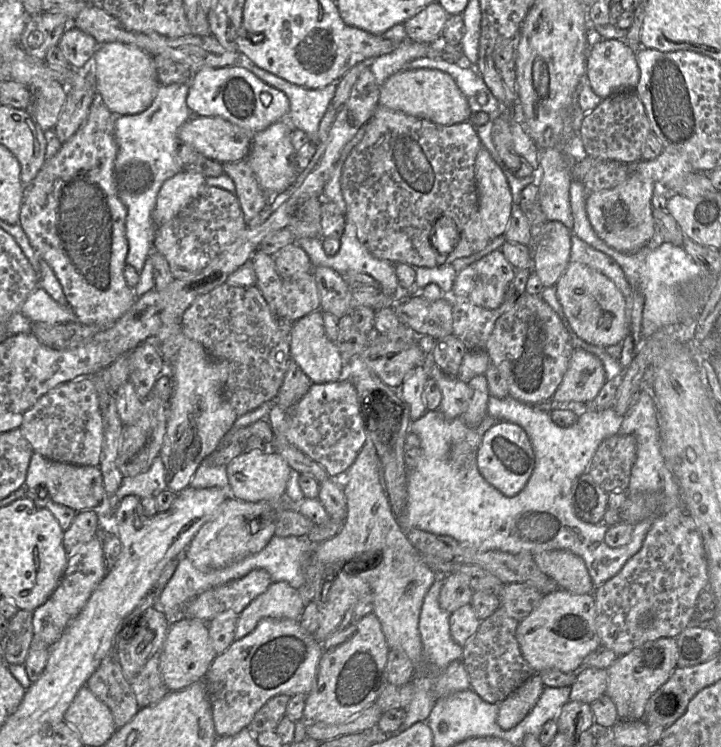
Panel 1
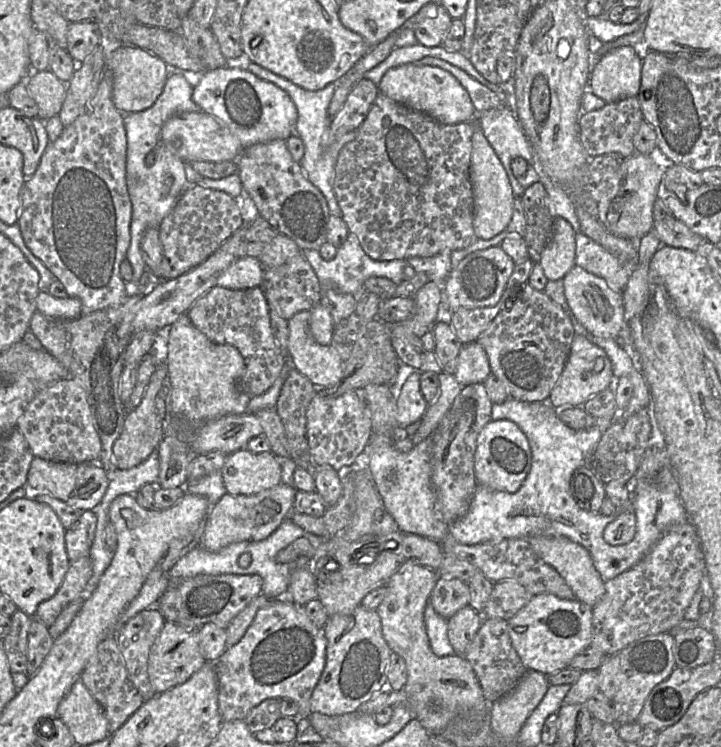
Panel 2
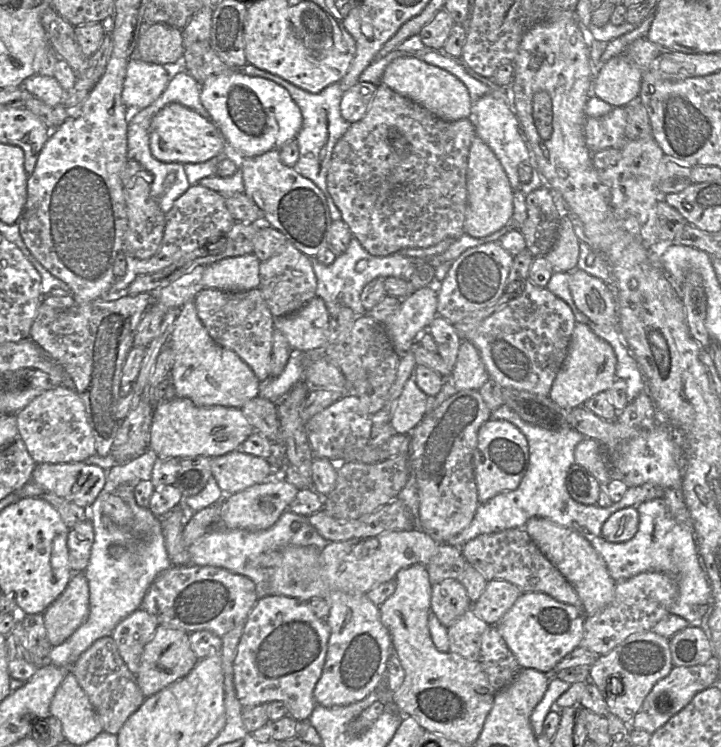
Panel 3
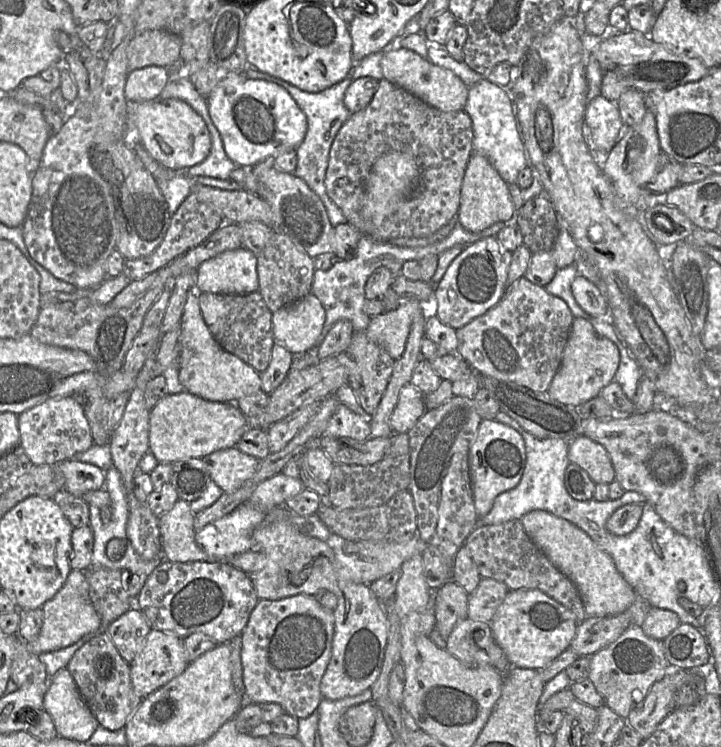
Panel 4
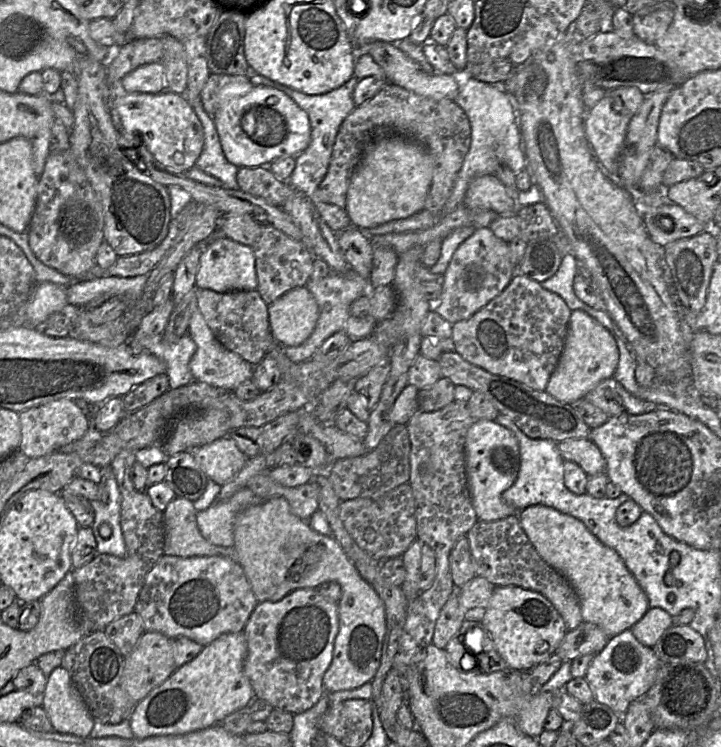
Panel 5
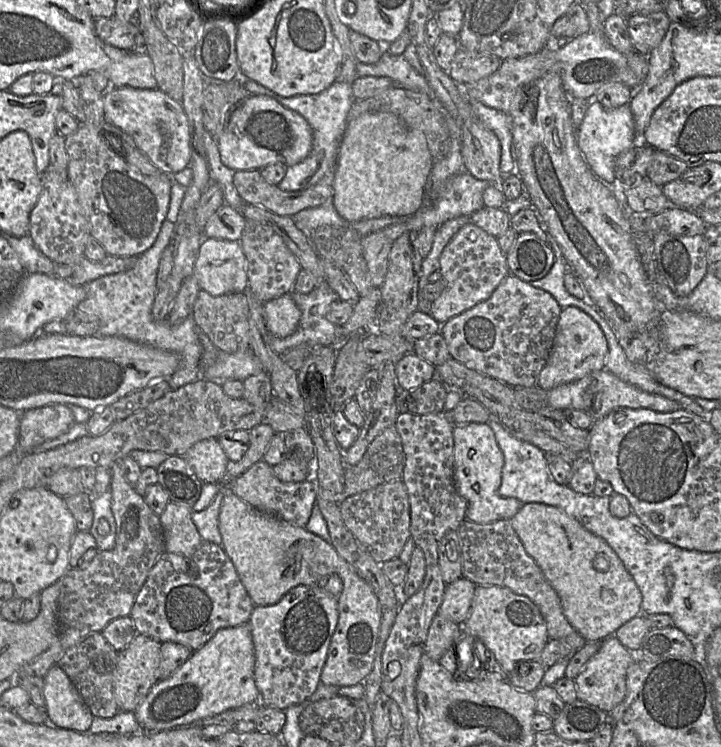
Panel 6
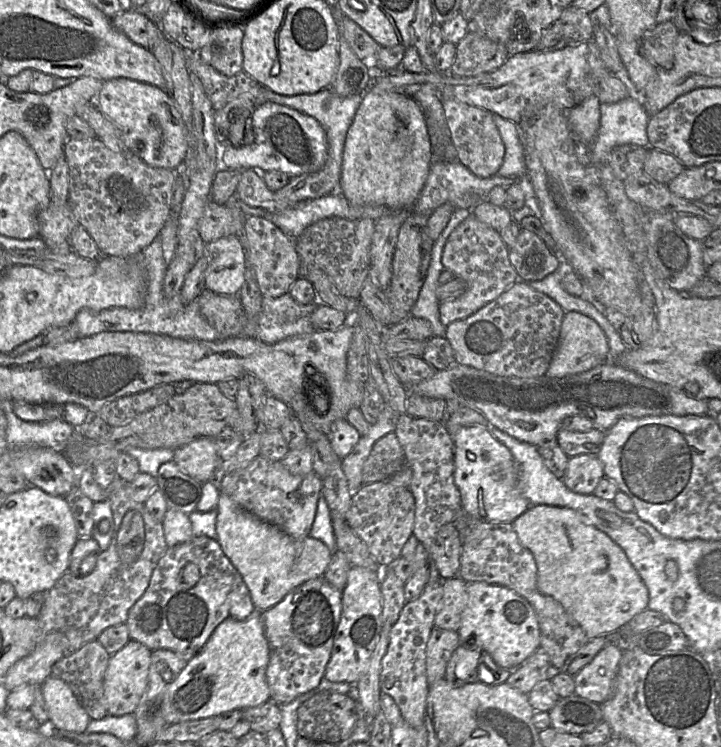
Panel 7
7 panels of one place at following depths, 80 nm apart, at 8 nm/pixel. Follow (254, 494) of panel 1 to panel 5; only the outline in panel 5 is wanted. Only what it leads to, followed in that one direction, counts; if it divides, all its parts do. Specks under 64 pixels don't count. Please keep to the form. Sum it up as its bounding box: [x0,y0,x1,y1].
[192,436,248,486]

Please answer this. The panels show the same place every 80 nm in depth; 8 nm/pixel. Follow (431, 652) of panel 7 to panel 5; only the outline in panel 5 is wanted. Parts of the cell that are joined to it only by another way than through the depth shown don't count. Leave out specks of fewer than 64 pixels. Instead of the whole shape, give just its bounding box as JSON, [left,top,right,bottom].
[431,589,465,650]

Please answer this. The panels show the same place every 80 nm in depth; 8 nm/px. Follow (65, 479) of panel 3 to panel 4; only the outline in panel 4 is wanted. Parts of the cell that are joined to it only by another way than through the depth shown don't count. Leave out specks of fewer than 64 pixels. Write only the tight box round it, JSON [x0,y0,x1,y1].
[55,459,105,497]

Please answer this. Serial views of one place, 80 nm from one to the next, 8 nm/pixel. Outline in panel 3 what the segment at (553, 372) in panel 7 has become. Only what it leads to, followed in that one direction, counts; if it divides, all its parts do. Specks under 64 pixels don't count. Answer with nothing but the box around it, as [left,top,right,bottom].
[549,322,617,409]

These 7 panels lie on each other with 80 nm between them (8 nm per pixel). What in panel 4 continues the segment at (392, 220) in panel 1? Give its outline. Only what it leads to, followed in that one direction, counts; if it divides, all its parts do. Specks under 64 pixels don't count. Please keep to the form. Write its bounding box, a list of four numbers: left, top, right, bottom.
[324,79,474,242]

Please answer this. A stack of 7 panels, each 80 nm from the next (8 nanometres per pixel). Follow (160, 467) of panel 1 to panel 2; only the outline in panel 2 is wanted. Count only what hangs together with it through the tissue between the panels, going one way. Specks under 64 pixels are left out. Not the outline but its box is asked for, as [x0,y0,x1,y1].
[102,450,159,522]

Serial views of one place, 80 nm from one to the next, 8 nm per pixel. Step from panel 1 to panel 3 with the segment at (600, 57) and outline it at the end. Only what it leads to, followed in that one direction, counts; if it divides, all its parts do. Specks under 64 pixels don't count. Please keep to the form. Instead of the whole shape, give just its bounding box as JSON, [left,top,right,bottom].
[594,54,642,107]

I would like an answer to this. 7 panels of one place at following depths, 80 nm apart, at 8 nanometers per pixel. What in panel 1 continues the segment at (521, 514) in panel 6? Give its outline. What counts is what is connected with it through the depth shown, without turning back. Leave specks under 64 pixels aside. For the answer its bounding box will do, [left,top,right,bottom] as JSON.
[533,550,595,594]

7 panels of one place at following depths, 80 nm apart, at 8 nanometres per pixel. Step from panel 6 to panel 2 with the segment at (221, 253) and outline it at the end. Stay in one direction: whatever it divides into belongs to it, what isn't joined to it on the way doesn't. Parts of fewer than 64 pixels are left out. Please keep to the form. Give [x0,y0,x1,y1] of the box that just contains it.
[217,256,263,289]

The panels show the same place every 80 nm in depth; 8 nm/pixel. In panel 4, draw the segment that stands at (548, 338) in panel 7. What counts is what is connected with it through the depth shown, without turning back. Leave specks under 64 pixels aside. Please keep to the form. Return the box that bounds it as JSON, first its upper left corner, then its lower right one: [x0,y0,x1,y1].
[456,276,573,392]

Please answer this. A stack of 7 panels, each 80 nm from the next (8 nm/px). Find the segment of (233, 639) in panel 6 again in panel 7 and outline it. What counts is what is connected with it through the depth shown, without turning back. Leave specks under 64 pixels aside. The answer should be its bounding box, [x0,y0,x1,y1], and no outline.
[161,612,271,725]

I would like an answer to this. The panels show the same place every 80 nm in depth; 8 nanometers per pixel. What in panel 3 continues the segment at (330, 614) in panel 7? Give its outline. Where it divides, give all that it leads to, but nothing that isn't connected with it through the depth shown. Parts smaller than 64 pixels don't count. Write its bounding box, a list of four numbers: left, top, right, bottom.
[233,595,329,721]

